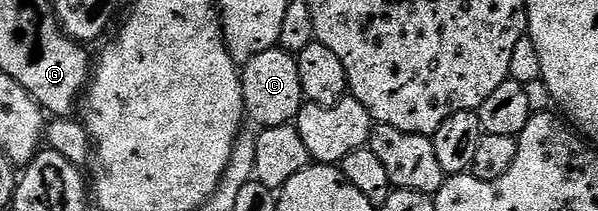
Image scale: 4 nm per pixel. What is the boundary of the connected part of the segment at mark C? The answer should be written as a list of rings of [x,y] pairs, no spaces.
[[[276,46],[257,54],[241,68],[243,81],[243,110],[248,121],[260,129],[290,124],[299,115],[305,103],[301,90],[299,61],[292,53]]]

